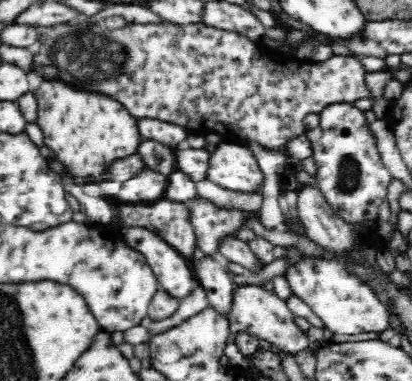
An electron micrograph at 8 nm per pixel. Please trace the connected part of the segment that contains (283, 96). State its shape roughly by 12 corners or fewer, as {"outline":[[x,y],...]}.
{"outline":[[202,22],[51,26],[33,71],[221,141],[286,153],[304,118],[372,99]]}

